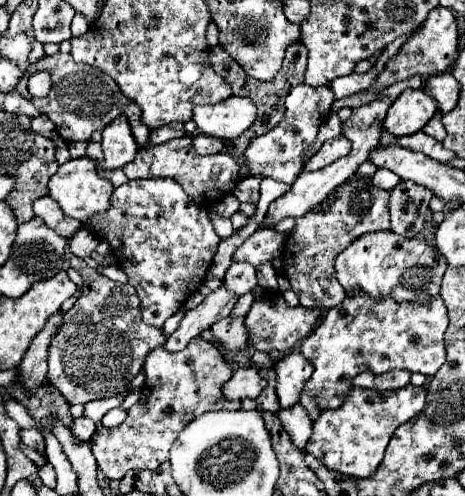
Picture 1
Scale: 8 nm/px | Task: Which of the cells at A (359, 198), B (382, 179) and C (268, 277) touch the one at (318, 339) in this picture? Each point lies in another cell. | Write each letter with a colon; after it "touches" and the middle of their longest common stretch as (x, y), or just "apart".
A: touches (335, 306)
B: apart
C: apart

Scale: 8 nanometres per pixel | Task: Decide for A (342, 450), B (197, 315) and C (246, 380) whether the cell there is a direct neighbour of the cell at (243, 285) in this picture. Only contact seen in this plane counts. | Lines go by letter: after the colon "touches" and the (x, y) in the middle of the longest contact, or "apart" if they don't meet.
A: apart
B: touches (230, 290)
C: apart

